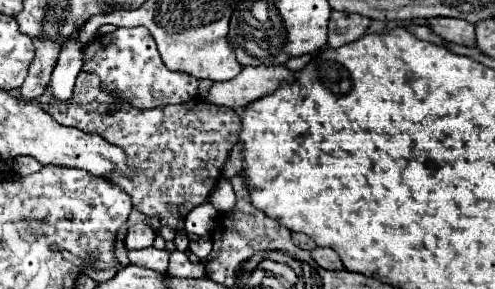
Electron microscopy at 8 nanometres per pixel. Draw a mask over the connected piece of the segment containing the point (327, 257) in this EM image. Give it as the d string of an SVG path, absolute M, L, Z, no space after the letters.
M318 247L316 251L312 251L312 259L324 267L324 269L330 269L330 271L342 271L344 265L342 265L342 259L338 257L338 253L334 249L328 249L328 247Z

